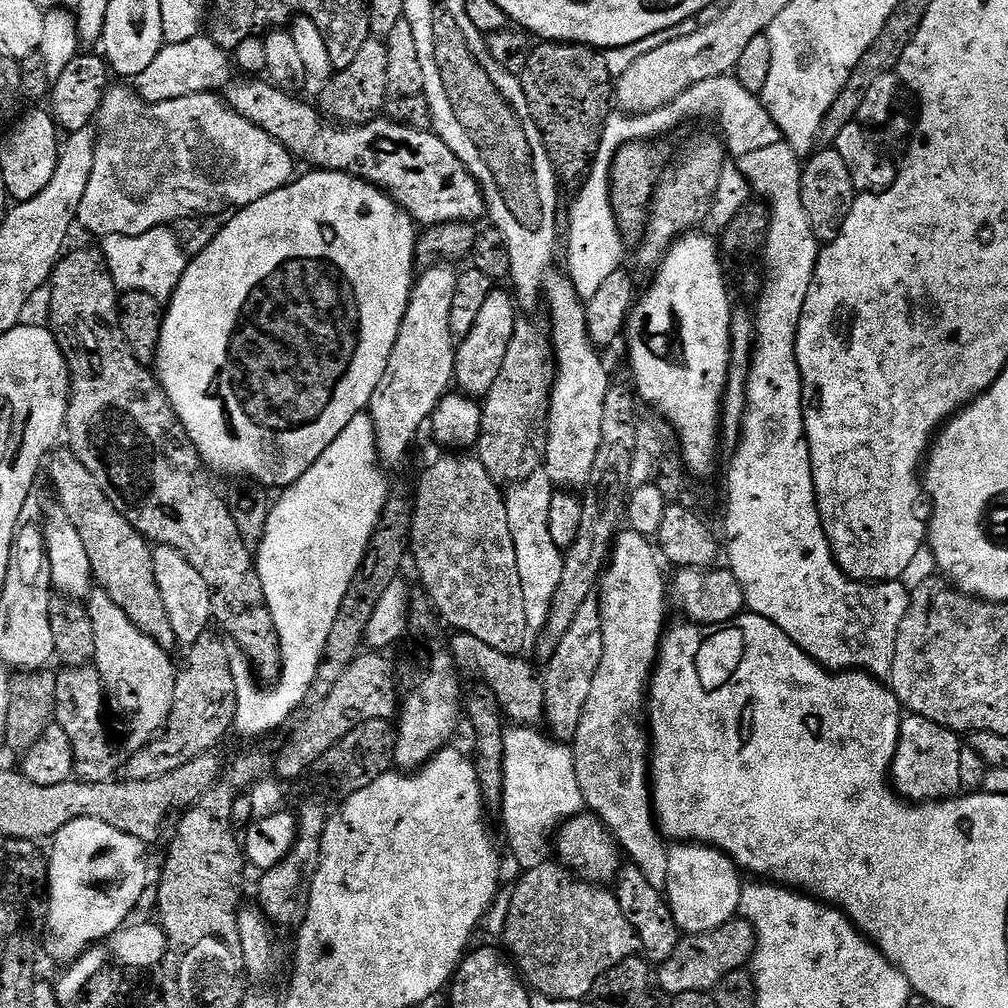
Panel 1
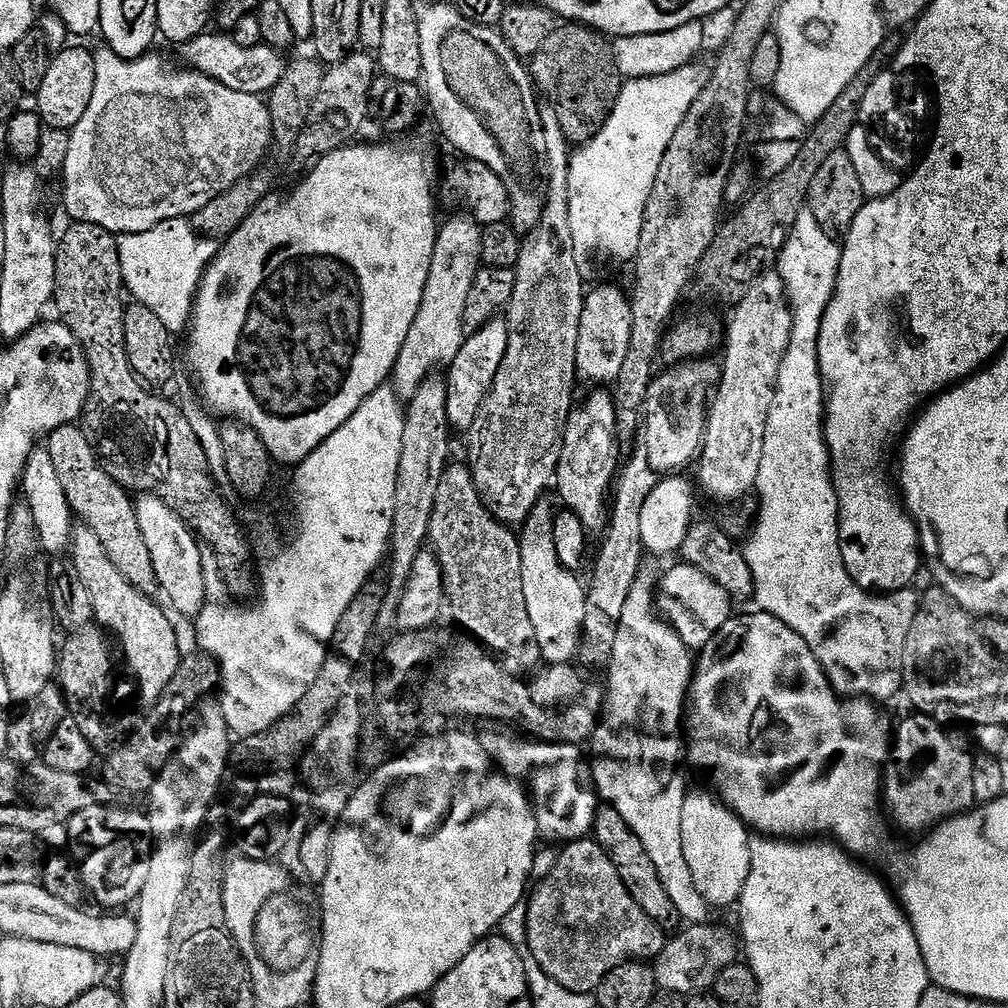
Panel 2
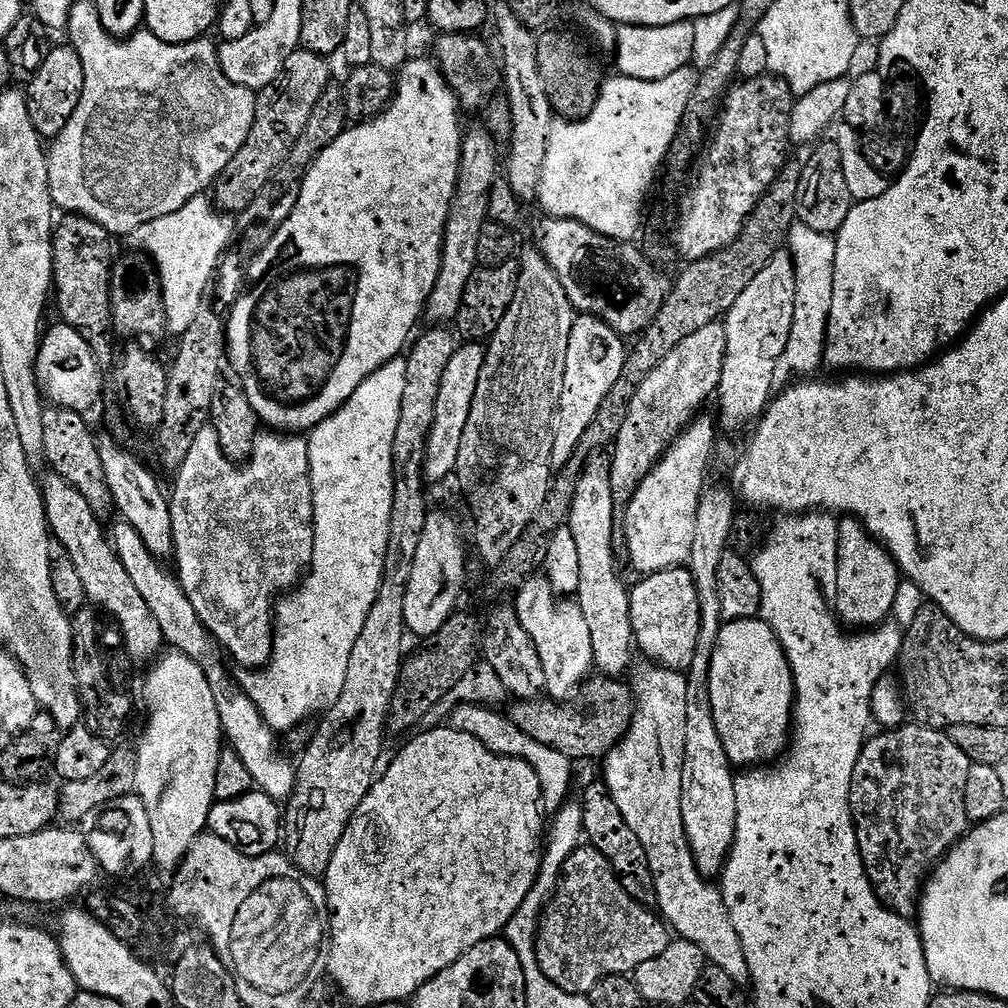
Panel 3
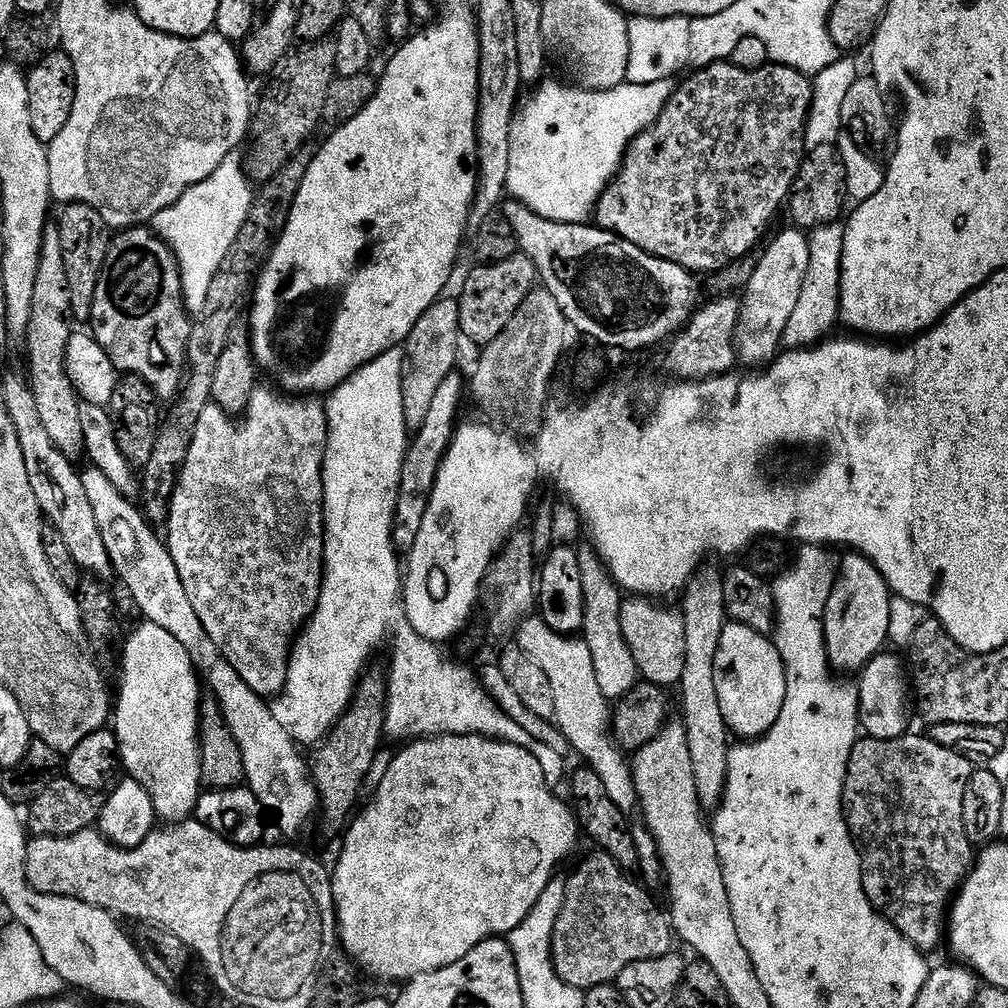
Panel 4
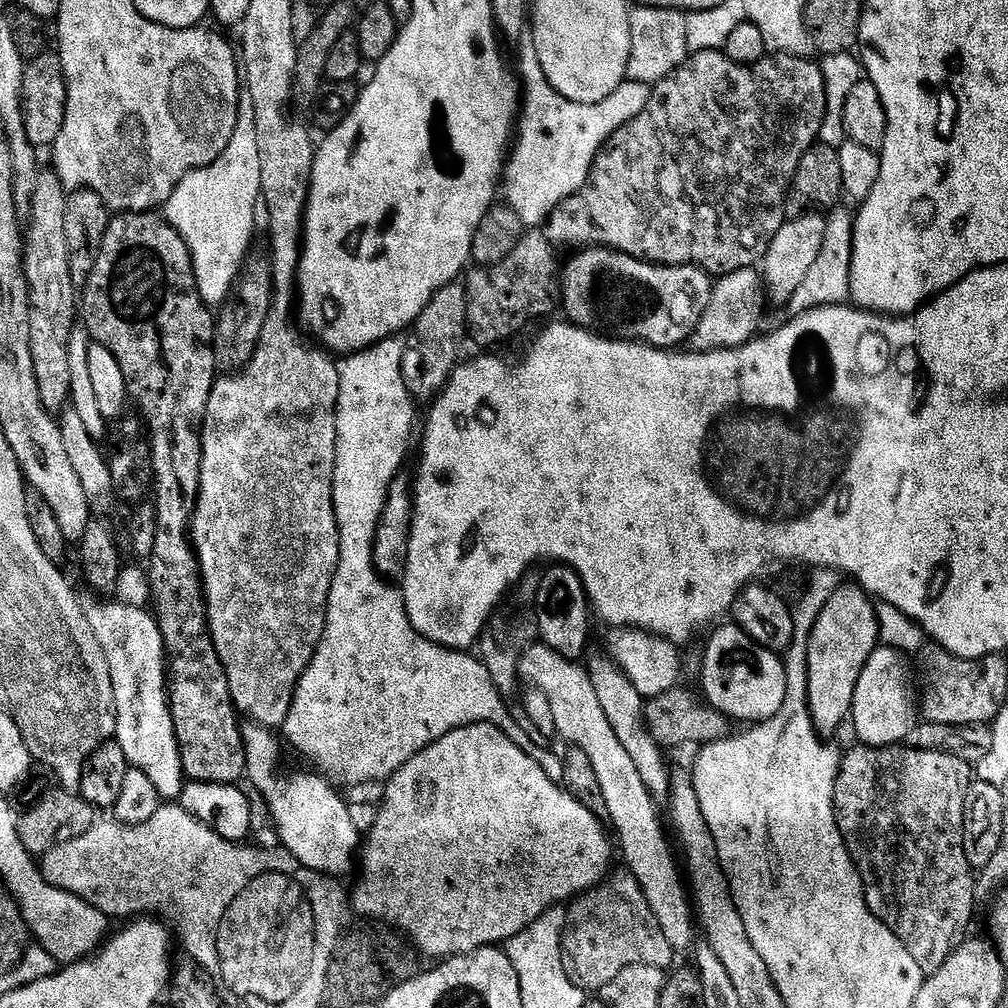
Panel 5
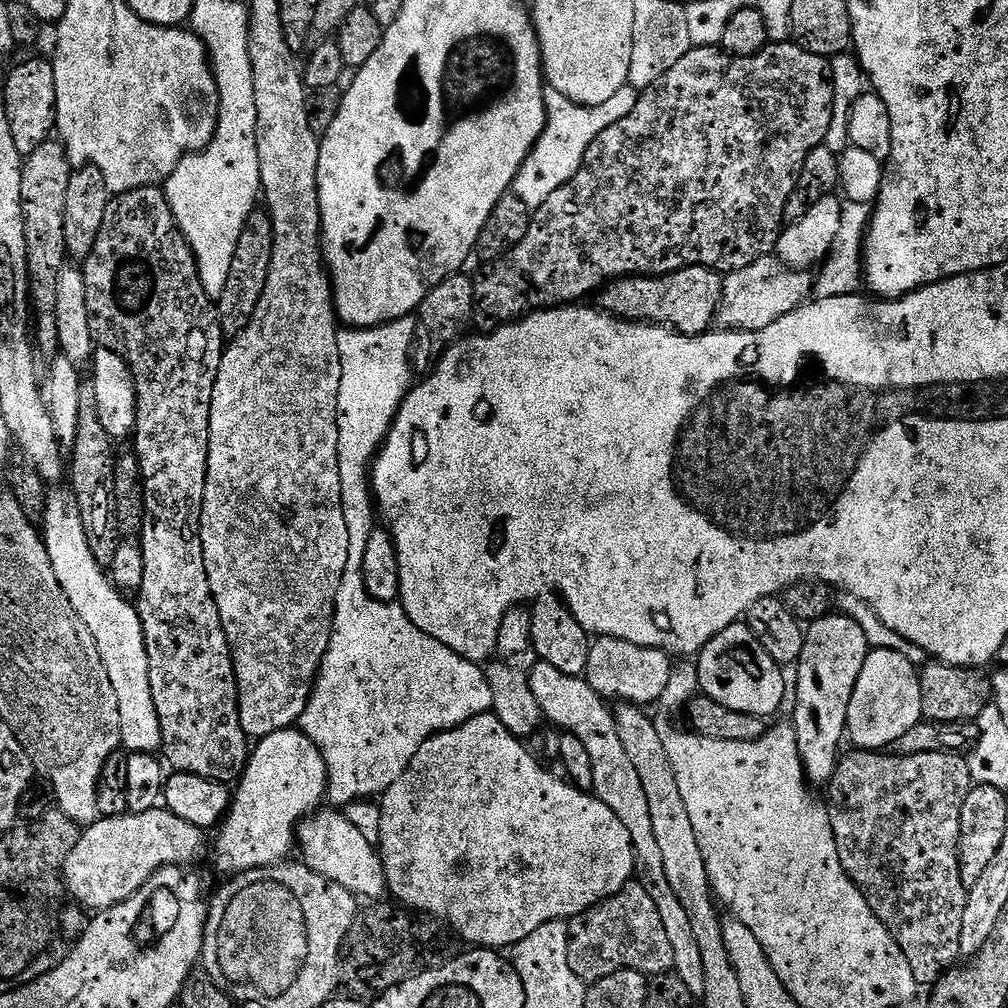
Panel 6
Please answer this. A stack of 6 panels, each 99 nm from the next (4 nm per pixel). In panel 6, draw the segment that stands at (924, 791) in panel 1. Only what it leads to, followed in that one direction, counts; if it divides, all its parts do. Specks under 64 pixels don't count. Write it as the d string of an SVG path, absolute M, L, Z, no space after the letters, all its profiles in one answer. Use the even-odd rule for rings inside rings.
M852 750L852 753L841 755L830 783L827 785L826 803L830 814L830 826L834 830L834 838L838 842L838 858L846 870L846 874L862 890L870 910L890 930L894 942L906 954L910 962L910 970L914 970L917 985L935 986L946 973L951 972L954 965L961 959L962 916L966 914L968 905L968 889L963 884L960 873L960 823L962 822L963 803L974 787L974 781L968 769L967 759L963 755L951 752L931 752L930 754L914 754L913 756L897 756L888 750L865 751Z

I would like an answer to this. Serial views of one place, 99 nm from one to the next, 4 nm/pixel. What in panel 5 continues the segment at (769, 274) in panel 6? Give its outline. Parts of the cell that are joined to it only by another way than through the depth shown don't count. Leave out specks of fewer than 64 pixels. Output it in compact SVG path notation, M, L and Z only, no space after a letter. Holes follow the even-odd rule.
M743 268L719 277L713 283L710 303L689 338L691 349L696 352L713 352L744 345L757 335L767 300L766 285L757 269Z

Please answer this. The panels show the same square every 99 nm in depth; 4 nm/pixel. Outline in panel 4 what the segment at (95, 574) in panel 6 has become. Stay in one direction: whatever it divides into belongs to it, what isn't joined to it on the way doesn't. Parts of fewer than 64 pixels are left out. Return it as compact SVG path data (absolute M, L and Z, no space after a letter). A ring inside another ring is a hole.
M147 622L140 625L128 636L124 644L124 669L120 672L120 696L114 700L114 731L120 747L120 762L131 779L137 780L150 794L150 802L154 802L157 821L165 825L175 824L191 817L196 810L196 803L202 791L202 766L200 765L200 706L202 680L190 654L186 654L186 646L162 630L162 626L154 626Z

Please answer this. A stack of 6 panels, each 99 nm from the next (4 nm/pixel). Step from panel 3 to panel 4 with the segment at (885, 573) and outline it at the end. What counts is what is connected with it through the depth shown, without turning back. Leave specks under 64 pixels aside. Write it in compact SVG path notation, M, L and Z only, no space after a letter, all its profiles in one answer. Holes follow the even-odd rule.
M849 551L845 560L841 559L838 564L834 590L830 590L830 598L826 602L826 610L823 612L824 617L824 645L828 662L833 669L840 674L852 674L848 672L859 673L865 668L869 660L882 652L884 643L888 640L888 631L892 628L892 600L894 593L888 588L886 578L866 557L859 552Z

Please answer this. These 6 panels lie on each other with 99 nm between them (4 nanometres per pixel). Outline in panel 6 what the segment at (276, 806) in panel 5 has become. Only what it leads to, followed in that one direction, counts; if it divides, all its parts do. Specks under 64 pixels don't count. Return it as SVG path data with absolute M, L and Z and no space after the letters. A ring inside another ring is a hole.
M324 811L313 812L309 819L301 820L298 825L298 852L304 855L301 856L303 863L307 864L310 870L322 874L322 878L326 878L330 882L338 882L338 886L342 886L357 898L363 898L363 896L383 897L380 895L385 895L386 885L384 882L384 864L380 861L379 851L370 842L366 842L366 837L354 827L354 822L350 822L350 818L344 816L343 811Z

